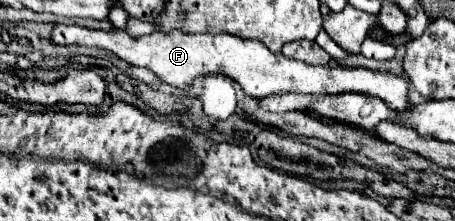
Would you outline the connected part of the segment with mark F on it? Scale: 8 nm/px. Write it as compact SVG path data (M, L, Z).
M54 24L50 40L60 46L78 44L78 46L96 46L116 54L120 60L132 66L146 66L164 82L188 90L192 82L200 76L222 74L240 84L240 88L252 98L264 98L278 92L298 92L298 94L340 94L340 92L364 92L368 96L382 98L392 108L406 108L408 80L406 76L396 76L384 70L368 70L368 68L328 68L328 66L308 66L304 62L288 60L282 54L272 54L258 40L240 40L228 34L186 34L182 30L152 32L148 36L132 38L124 30L88 30L82 26Z

